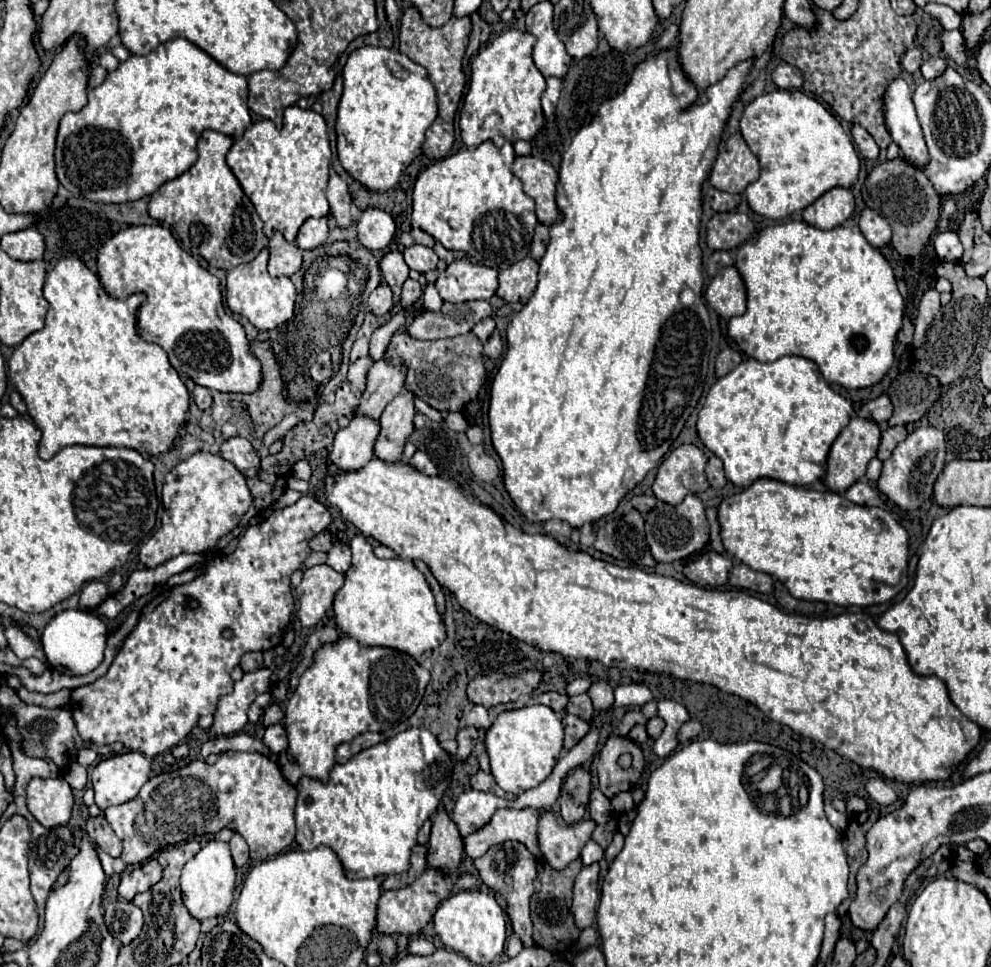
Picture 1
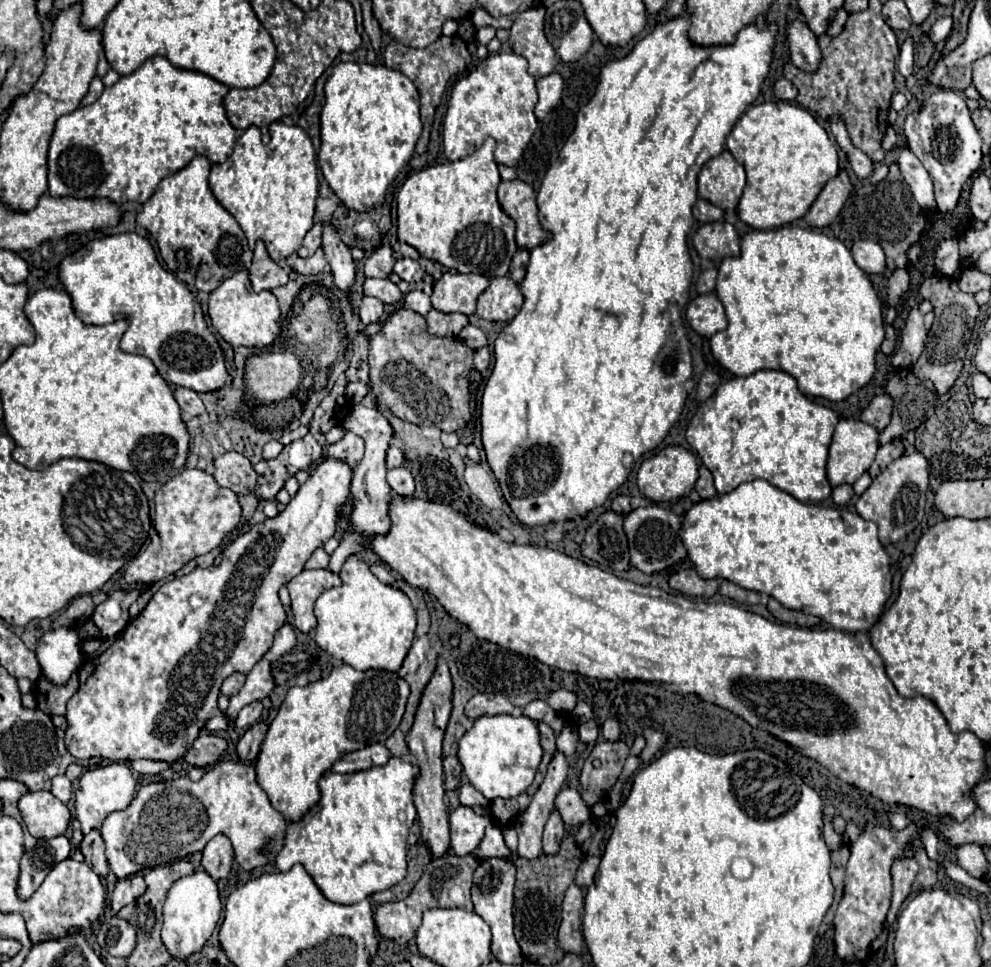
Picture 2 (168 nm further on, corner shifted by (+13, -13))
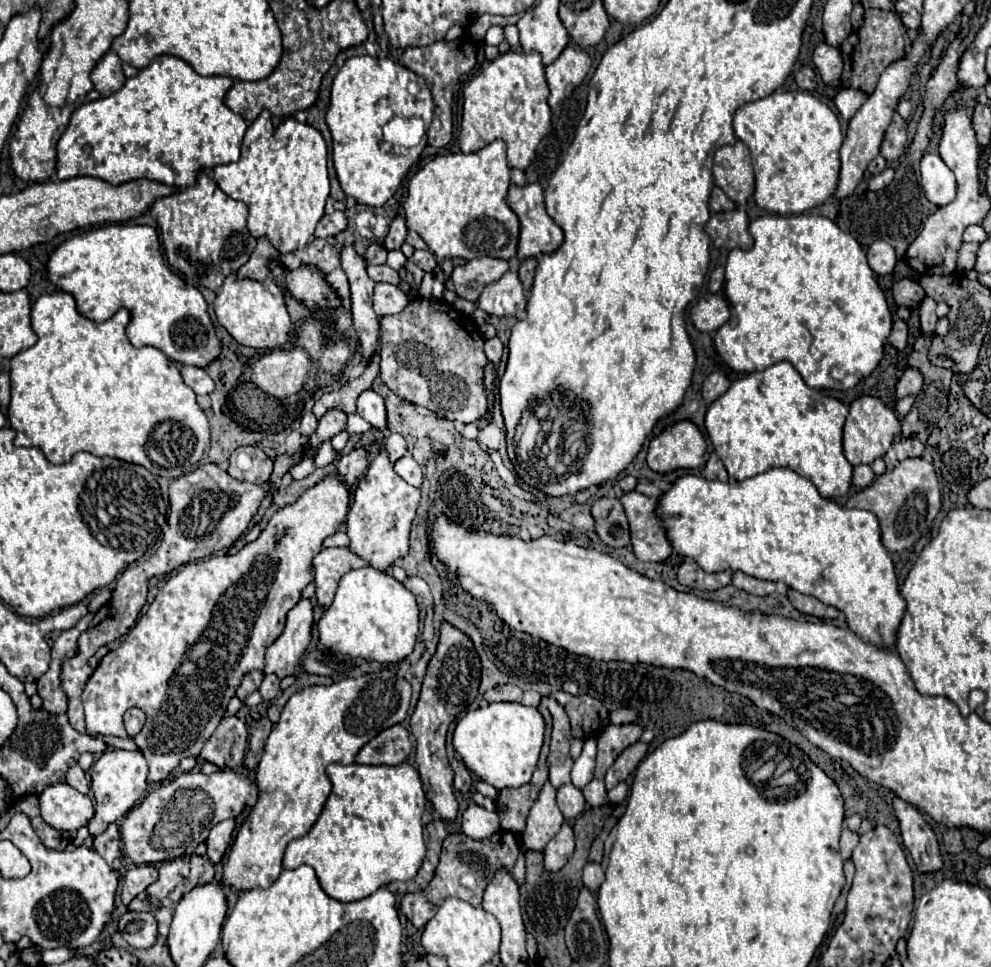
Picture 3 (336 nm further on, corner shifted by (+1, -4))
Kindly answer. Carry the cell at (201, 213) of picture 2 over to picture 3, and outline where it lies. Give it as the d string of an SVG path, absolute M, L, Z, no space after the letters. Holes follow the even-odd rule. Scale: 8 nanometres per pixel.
M206 173L198 175L196 185L186 187L176 195L158 199L150 213L158 221L168 263L184 275L188 285L194 287L202 285L212 291L222 287L224 279L236 273L256 247L256 239L246 229L248 207L220 191Z

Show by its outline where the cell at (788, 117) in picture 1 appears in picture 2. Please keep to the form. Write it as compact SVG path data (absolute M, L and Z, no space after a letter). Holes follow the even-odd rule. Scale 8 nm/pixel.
M764 102L750 106L734 124L728 140L728 150L746 170L746 188L738 204L738 216L752 228L778 228L802 218L824 184L838 176L838 150L830 142L826 130L810 112L791 102Z

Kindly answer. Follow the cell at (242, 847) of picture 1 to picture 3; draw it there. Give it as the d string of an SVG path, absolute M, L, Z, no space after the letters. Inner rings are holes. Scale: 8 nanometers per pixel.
M226 819L218 825L214 825L210 829L210 835L206 839L206 855L212 863L220 863L228 845L230 845L230 839L232 839L232 831L234 831L234 819Z

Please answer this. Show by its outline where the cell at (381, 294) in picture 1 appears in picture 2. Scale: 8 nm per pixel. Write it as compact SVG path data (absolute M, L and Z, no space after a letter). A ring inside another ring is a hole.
M372 296L362 298L362 302L358 306L358 316L360 316L364 326L380 320L382 314L384 314L384 304L378 298L372 298Z

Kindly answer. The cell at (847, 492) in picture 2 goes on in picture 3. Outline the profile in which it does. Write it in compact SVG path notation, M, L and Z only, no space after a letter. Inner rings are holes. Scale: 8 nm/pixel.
M856 465L856 467L854 467L852 483L854 483L856 487L868 487L868 485L872 483L872 479L874 479L874 473L872 473L872 469L870 469L868 465Z

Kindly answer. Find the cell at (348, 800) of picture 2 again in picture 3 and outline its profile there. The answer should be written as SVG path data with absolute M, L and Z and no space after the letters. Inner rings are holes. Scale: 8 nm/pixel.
M332 763L326 767L326 775L332 781L332 791L322 809L322 815L308 831L308 835L292 841L286 847L282 867L296 869L300 865L310 865L316 871L322 891L328 897L342 903L364 899L392 881L410 881L418 873L426 853L426 845L422 839L422 831L424 831L422 813L424 813L426 797L418 771L408 763L394 767Z

